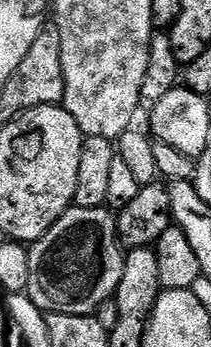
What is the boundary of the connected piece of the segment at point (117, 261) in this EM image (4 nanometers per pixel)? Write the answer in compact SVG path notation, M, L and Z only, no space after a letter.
M74 206L60 216L60 220L56 220L56 224L52 224L52 228L48 228L48 232L44 232L44 236L40 236L40 240L36 240L30 247L30 259L28 260L28 288L26 294L32 301L34 307L46 314L88 314L93 315L100 308L100 304L111 301L117 295L118 285L120 284L120 276L124 276L124 260L126 254L124 247L118 240L118 224L115 215L106 208L80 208Z

